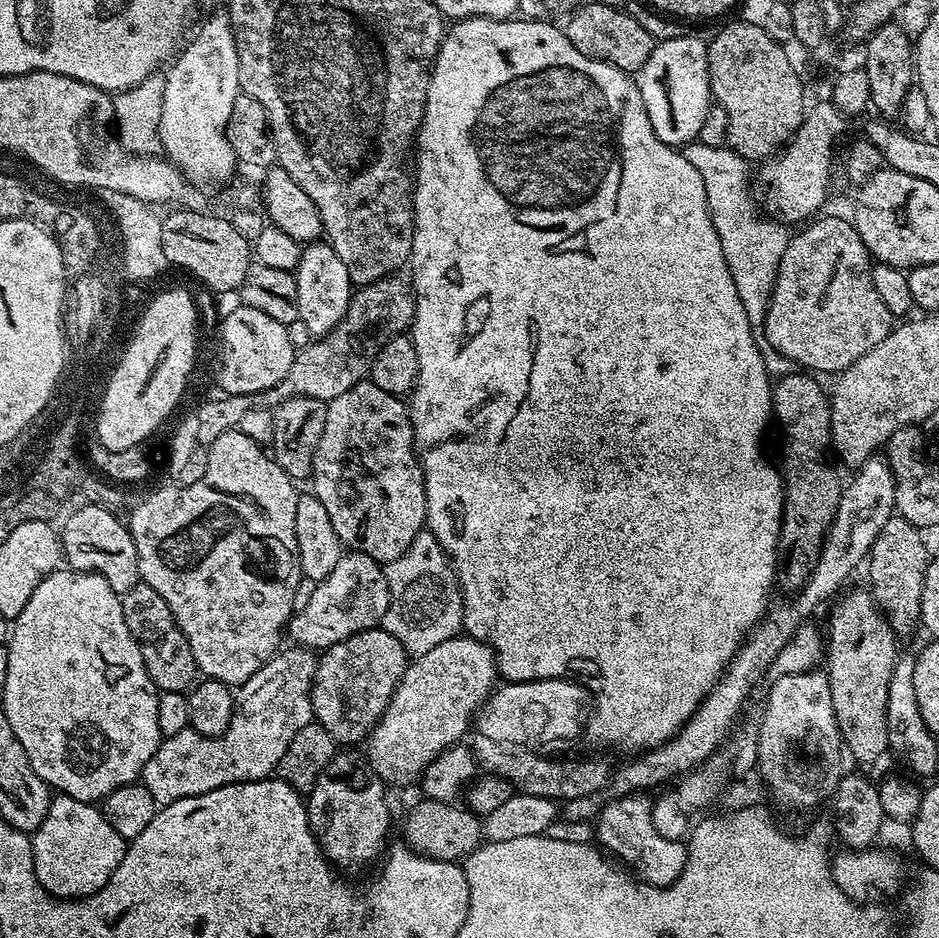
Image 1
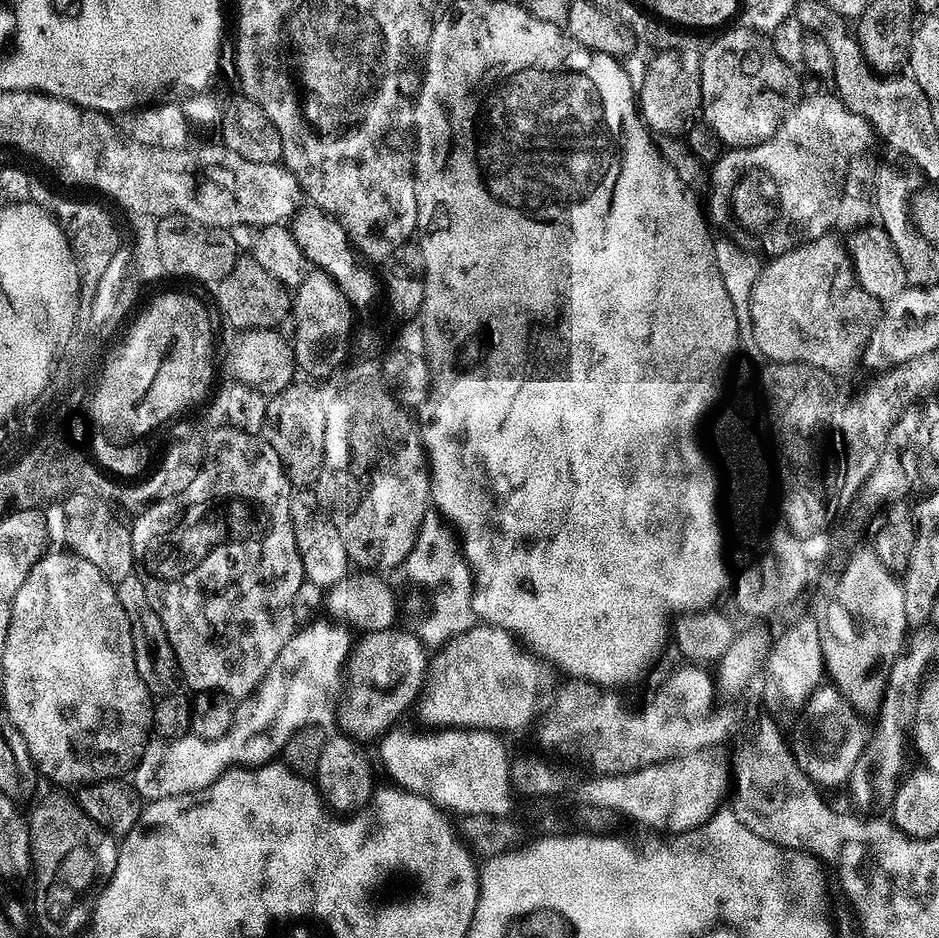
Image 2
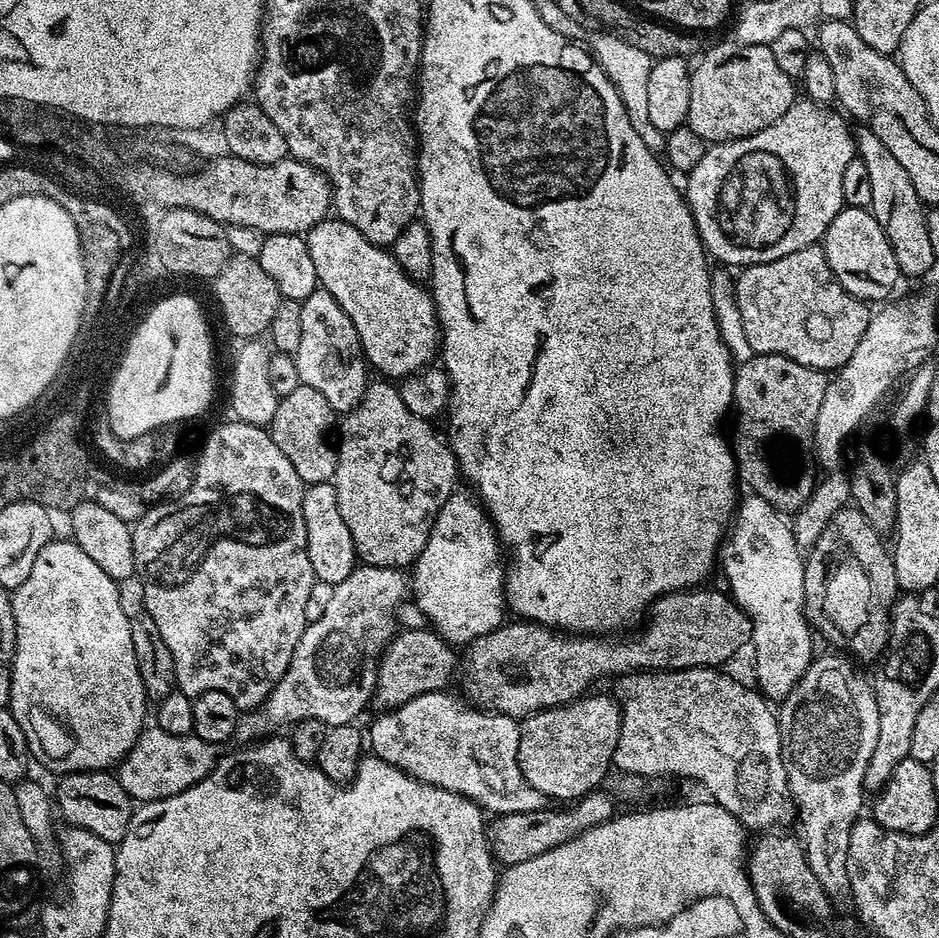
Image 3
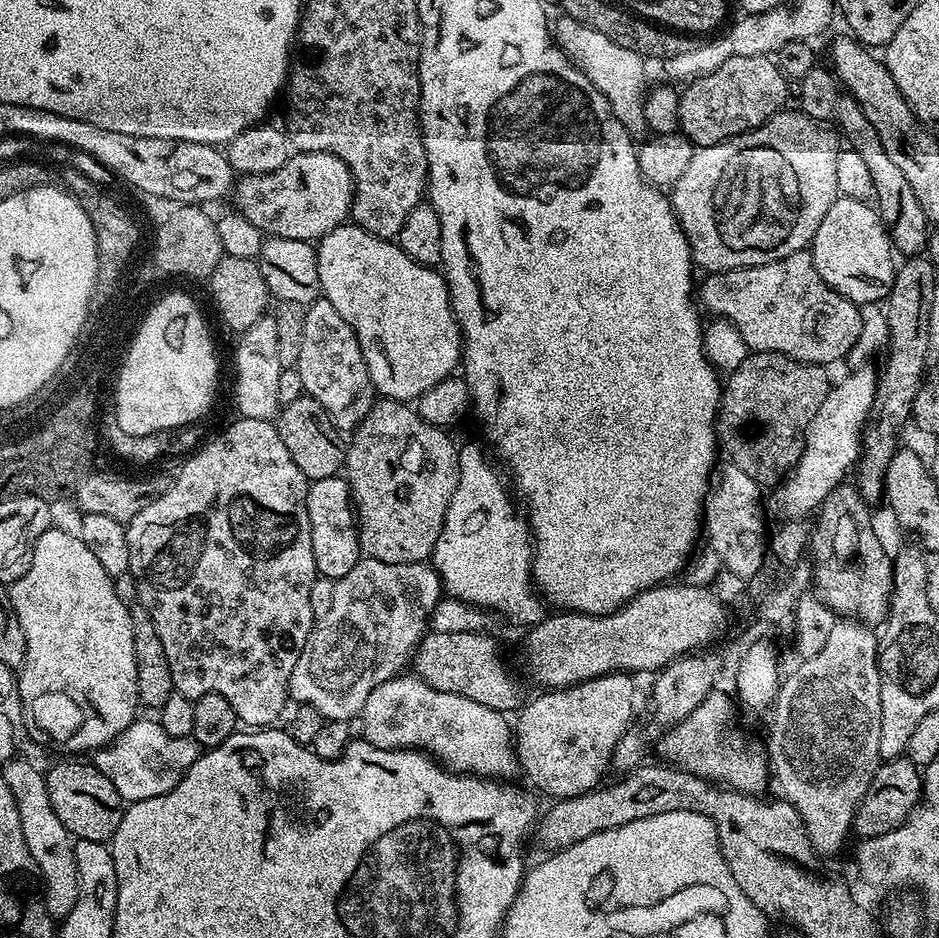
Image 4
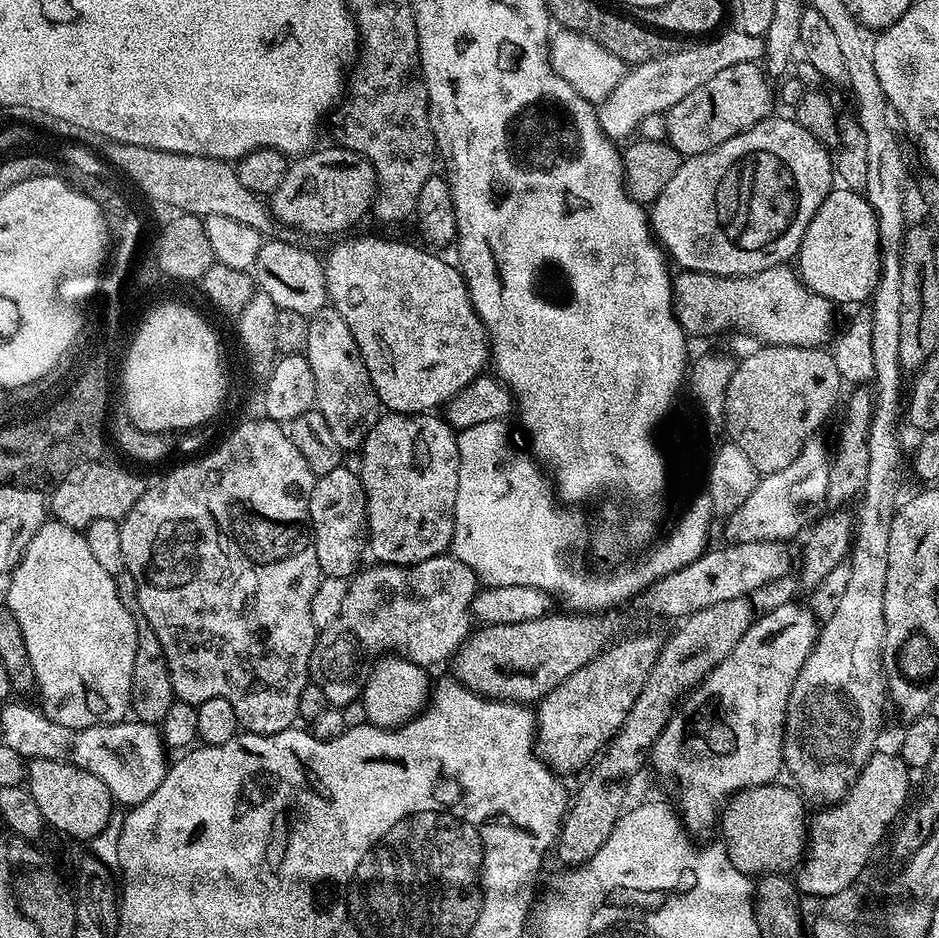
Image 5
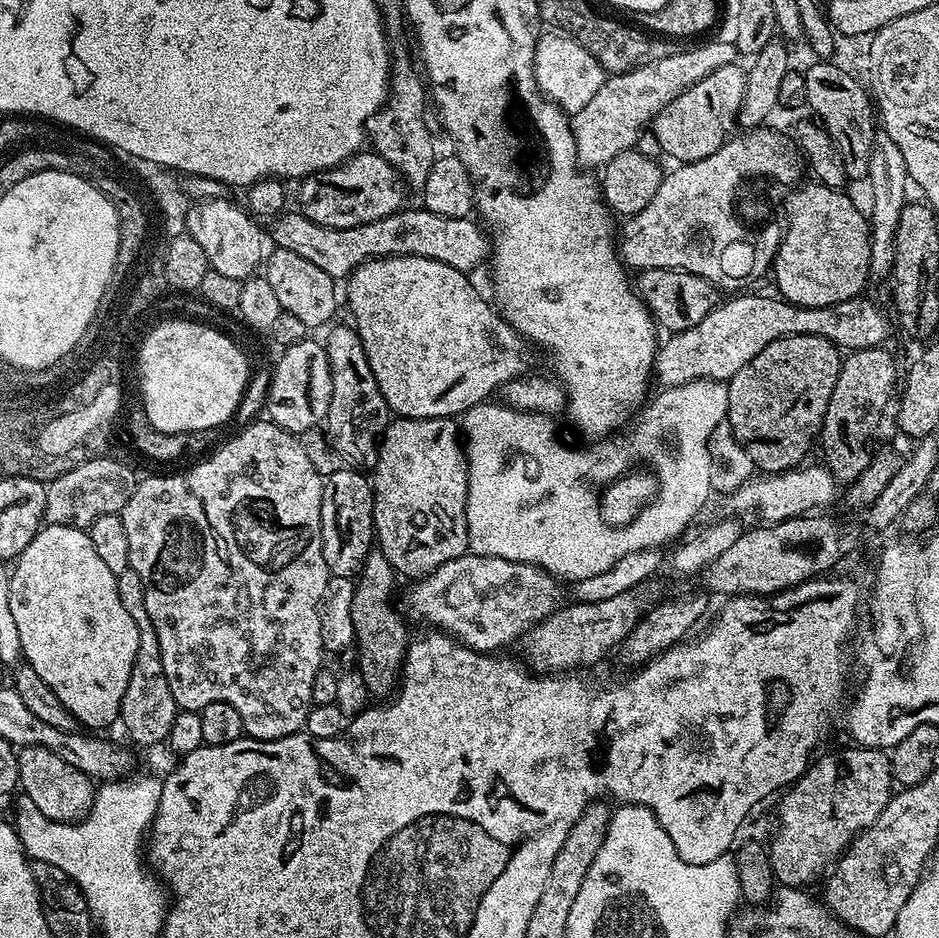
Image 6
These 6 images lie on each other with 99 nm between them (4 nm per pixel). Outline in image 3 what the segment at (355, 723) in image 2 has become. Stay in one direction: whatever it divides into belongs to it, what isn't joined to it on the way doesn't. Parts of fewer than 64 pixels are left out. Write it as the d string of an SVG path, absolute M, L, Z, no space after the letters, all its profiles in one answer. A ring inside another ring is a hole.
M412 628L409 632L397 631L391 642L384 647L384 653L380 655L376 666L374 704L376 702L377 709L396 708L416 696L447 689L448 679L455 672L457 675L457 649L434 630L424 628Z

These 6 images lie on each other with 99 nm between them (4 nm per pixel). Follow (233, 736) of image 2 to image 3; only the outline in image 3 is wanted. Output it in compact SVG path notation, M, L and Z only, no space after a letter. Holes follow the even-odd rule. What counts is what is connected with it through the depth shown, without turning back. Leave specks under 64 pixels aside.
M360 564L344 581L334 587L334 598L326 605L326 614L311 621L304 629L302 638L297 642L290 658L289 666L263 704L255 710L241 715L237 725L235 739L240 742L256 742L273 735L275 728L283 724L293 726L300 720L318 719L327 726L350 724L356 715L369 704L376 688L376 666L384 647L391 642L398 625L392 621L396 607L406 600L406 576L403 571L394 568L375 568L369 564ZM148 726L140 733L136 745L128 752L128 755L120 761L118 779L121 786L126 790L126 794L131 796L133 801L161 800L197 784L203 776L207 776L216 767L217 759L217 745L208 744L197 736L175 736L174 734L166 734L166 730L161 728Z

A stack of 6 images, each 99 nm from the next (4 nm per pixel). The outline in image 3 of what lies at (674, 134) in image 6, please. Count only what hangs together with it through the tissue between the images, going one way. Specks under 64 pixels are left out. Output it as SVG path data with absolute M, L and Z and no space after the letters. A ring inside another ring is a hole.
M729 38L706 52L691 69L690 110L686 127L694 130L694 134L701 136L709 145L754 135L782 118L797 99L798 88L792 85L793 77L774 62L769 45L742 44Z

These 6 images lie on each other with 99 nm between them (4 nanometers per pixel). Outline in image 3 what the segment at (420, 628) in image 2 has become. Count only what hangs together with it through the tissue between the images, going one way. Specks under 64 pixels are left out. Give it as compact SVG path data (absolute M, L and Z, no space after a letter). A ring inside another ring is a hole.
M453 491L452 496L436 515L434 526L426 538L426 546L416 563L410 568L410 596L416 599L416 608L429 620L435 632L452 646L467 646L473 640L490 634L505 623L506 597L504 577L506 564L502 559L502 548L488 513L467 491Z

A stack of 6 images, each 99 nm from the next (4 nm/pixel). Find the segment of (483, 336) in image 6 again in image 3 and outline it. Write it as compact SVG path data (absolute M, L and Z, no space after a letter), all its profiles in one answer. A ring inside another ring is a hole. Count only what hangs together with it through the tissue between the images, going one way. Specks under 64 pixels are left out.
M339 218L320 220L308 231L306 239L319 287L334 294L334 302L346 310L354 330L358 330L363 359L384 375L381 377L413 376L437 359L440 319L436 317L431 291L423 292L423 287L405 274L387 247L370 242Z

